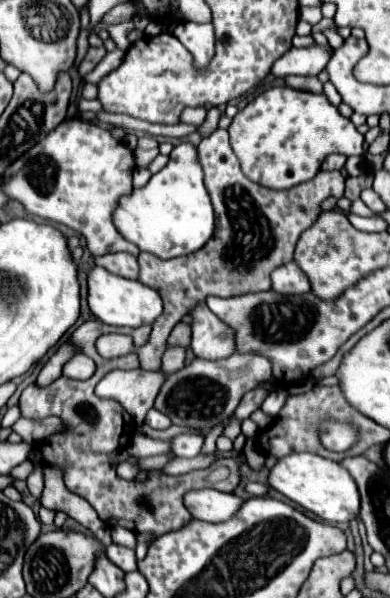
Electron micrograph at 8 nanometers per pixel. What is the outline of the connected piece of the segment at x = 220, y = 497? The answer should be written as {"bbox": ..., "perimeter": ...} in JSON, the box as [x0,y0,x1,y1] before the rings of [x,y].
{"bbox":[184,488,244,524],"perimeter":[[[204,488],[204,490],[196,490],[196,492],[188,492],[184,498],[184,504],[188,506],[190,514],[196,520],[216,524],[216,522],[226,522],[226,520],[234,518],[236,510],[240,510],[244,500],[236,494]]]}

